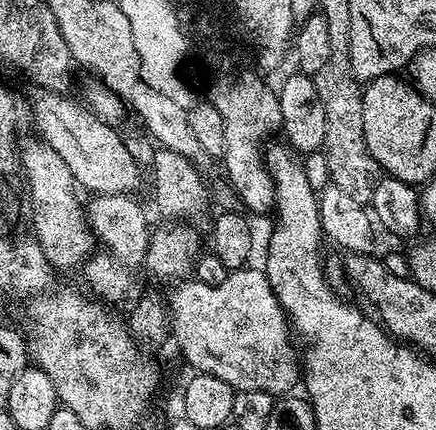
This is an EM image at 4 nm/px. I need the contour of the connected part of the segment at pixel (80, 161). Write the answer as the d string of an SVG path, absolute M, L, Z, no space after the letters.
M41 91L41 94L33 101L33 113L37 116L38 127L41 128L39 137L46 145L53 148L55 155L59 155L59 159L63 159L63 163L67 163L74 182L80 188L82 185L83 188L90 189L90 194L93 195L119 197L132 194L134 192L132 189L141 181L143 169L135 159L131 159L131 154L127 152L125 137L117 134L118 130L114 126L103 123L79 101L77 103L67 97L60 97L57 93L45 92L49 91Z

